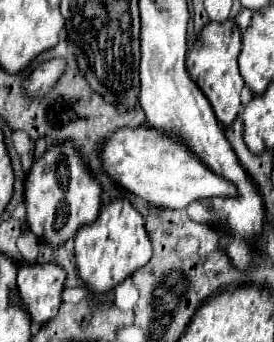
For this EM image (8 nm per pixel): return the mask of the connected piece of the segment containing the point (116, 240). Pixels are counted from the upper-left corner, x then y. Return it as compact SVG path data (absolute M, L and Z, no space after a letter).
M117 197L111 203L103 205L99 217L93 223L83 225L75 235L75 263L79 269L79 277L95 293L105 293L117 287L149 259L151 241L145 231L145 221L141 213L133 209L127 197Z

